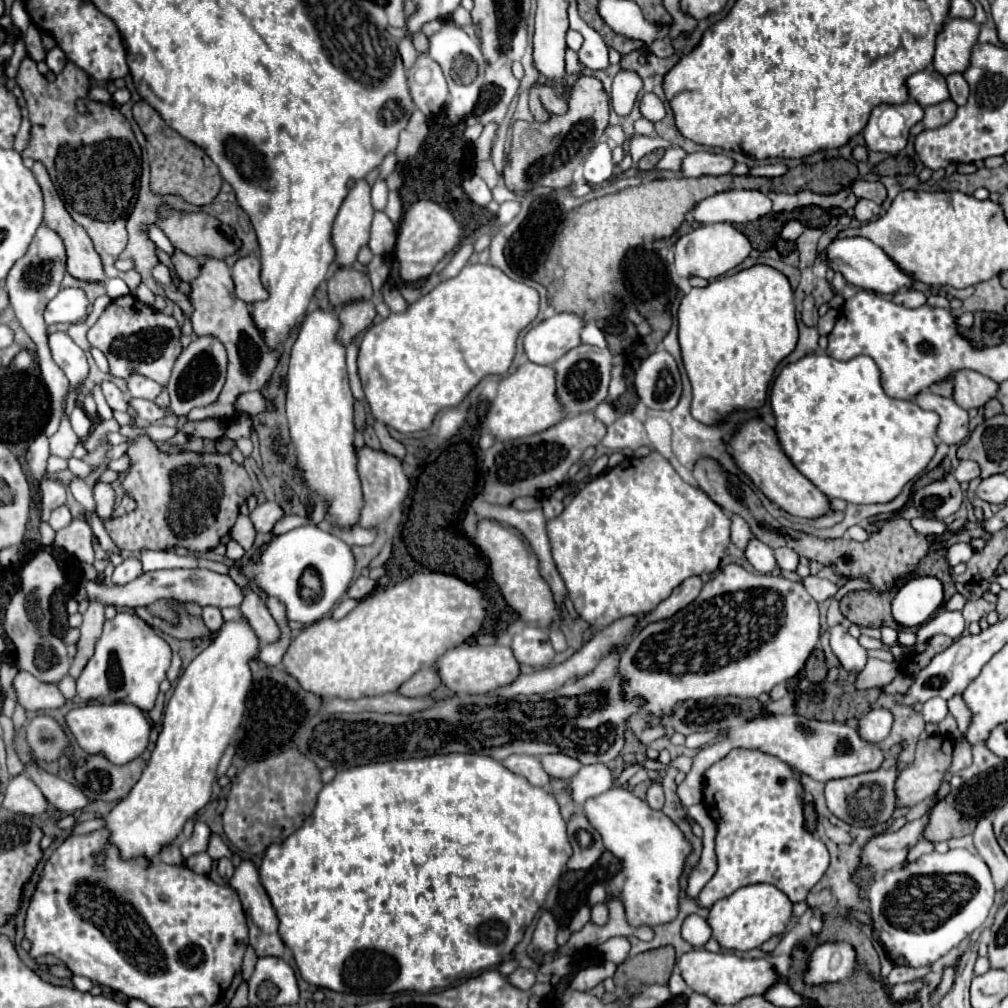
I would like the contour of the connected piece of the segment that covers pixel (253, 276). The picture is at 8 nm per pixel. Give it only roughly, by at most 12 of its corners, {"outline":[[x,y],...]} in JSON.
{"outline":[[259,256],[233,266],[235,294],[245,304],[269,296],[261,284]]}

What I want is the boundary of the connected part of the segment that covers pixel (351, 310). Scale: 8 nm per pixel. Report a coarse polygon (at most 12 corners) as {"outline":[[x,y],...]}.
{"outline":[[371,300],[349,302],[337,312],[343,346],[367,330],[375,318]]}

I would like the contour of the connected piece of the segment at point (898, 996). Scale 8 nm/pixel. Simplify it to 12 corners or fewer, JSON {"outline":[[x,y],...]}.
{"outline":[[921,980],[891,986],[893,1000],[903,1000],[921,986]]}

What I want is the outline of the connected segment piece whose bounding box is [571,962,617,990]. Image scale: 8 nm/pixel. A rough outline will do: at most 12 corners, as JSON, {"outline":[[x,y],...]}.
{"outline":[[611,962],[585,968],[573,978],[571,988],[589,990],[613,976]]}

